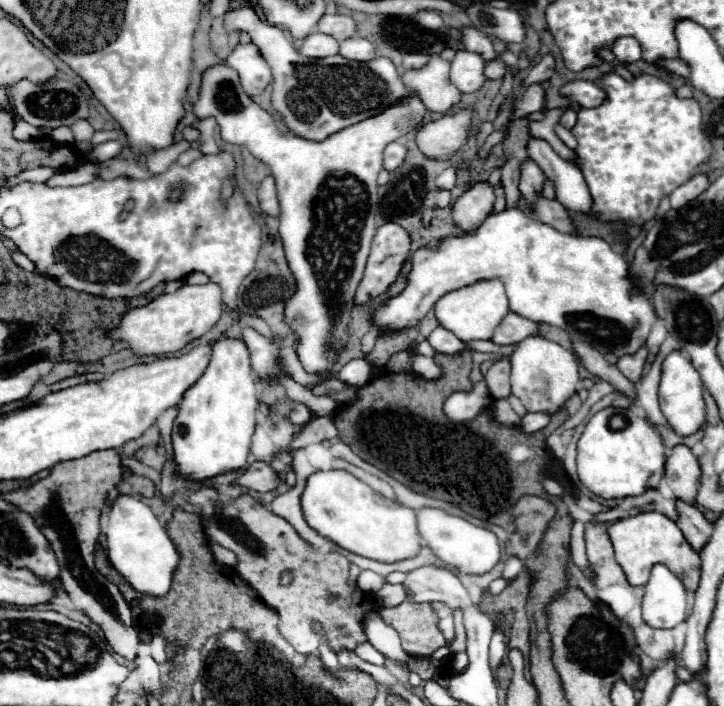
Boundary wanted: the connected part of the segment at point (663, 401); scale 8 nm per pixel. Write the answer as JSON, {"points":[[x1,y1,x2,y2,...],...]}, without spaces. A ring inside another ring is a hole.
{"points":[[671,352,665,362,663,362,663,376,661,376,661,386,659,386,659,404,661,412,665,414,669,426,679,434,679,436,691,436,695,434,707,416,705,400,703,400,703,386,697,370,693,368,691,360,683,356,681,352]]}

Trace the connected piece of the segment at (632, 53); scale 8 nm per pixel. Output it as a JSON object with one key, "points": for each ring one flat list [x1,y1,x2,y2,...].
{"points":[[625,36,613,44,613,54,621,64,631,64,631,62,641,60,641,46,635,38]]}

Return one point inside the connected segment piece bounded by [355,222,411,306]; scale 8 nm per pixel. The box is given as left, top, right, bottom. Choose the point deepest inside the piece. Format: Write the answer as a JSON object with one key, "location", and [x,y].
{"location":[391,245]}

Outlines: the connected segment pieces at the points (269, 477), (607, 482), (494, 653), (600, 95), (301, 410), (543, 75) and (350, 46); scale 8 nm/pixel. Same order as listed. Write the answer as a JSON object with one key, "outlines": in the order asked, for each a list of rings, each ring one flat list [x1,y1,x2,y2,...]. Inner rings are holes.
{"outlines":[[[253,462,251,468,243,470,237,476,235,482,239,486,253,488,257,492,267,492,267,490,273,490,279,484,279,478,277,478,277,472,271,468,271,464,267,464,267,462]],[[603,408,591,416,587,422,579,442,577,442,577,474,579,480,599,498,625,498,625,496,639,496,649,488,657,488,663,478,663,464,665,464,665,446,661,436,649,424,645,416,627,408]],[[495,632,493,634,493,640,491,640,491,668,493,672,499,668,499,662,505,658,505,636,501,632]],[[575,80,575,82,565,84,561,88,561,94,573,98,583,108,597,108,599,104,607,100,607,94,603,92,601,86,593,82,585,82,585,80]],[[293,404,291,412,289,412,289,422,295,424,295,426,301,426,305,422,309,422,309,416,311,416,311,410,305,406,305,404]],[[543,56,527,74,523,84,543,84,547,82,555,72,555,60,553,56]],[[353,36,353,38,347,38,347,40,341,42,339,54,343,58,349,58,349,60,367,62,367,60,373,60,375,58,375,48,373,48,373,44,369,40,359,38,359,36]]]}

